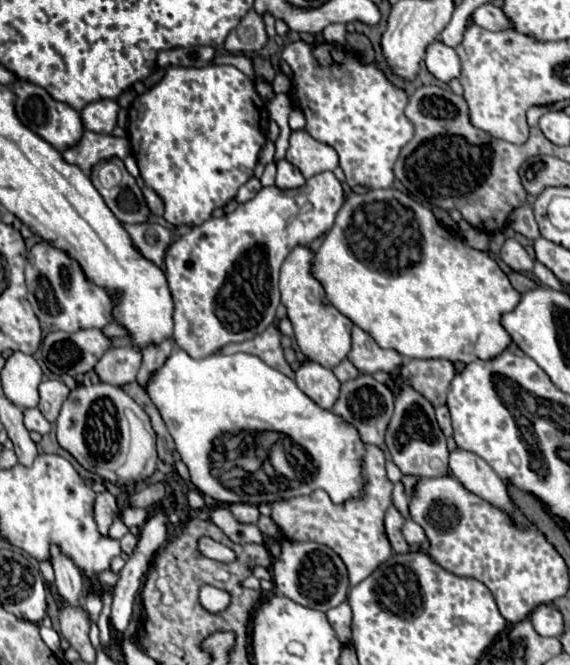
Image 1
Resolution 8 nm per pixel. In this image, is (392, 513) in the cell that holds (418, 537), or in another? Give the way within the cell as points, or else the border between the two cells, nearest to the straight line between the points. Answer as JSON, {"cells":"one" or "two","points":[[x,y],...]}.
{"cells":"two","points":[[406,519],[406,522],[402,527],[402,533],[404,539],[407,541],[408,547],[412,549]]}

